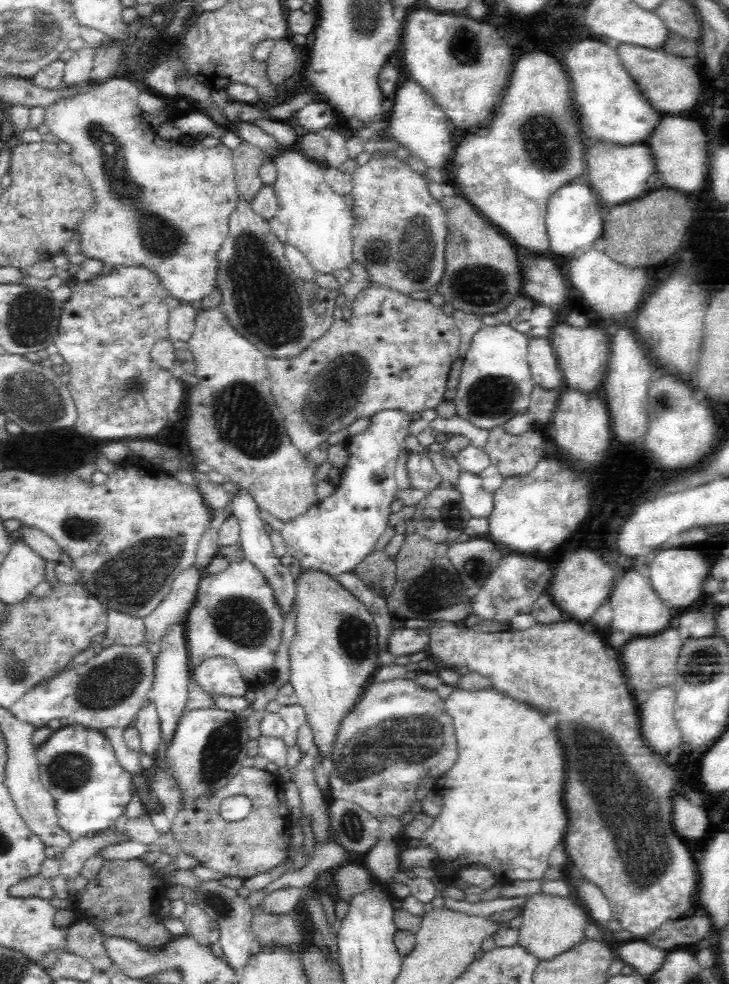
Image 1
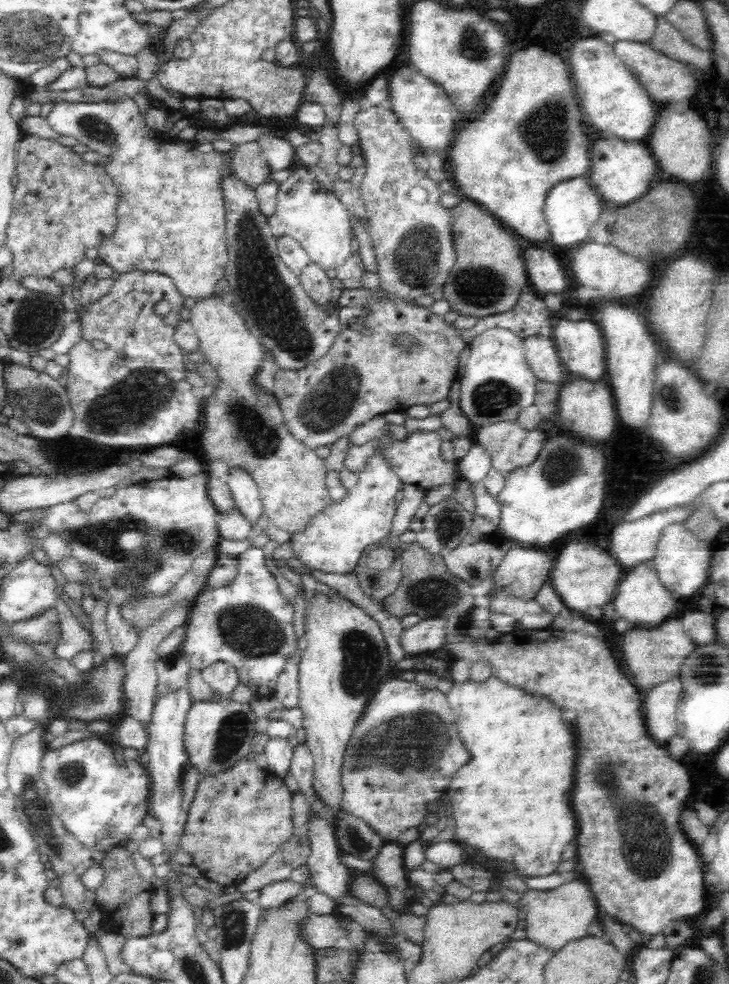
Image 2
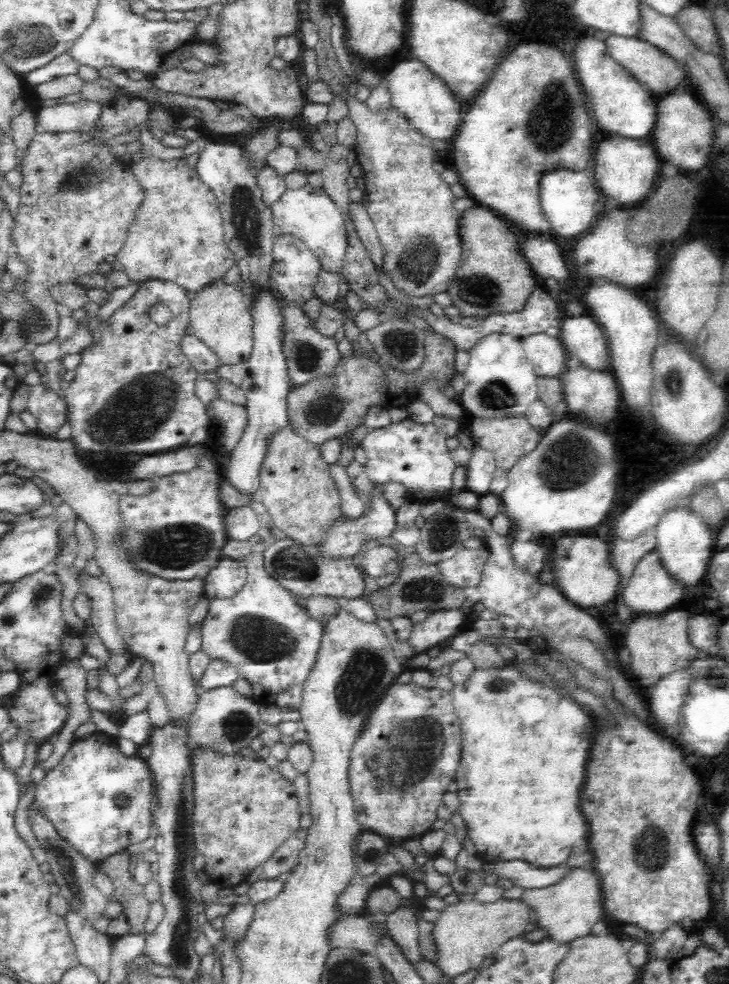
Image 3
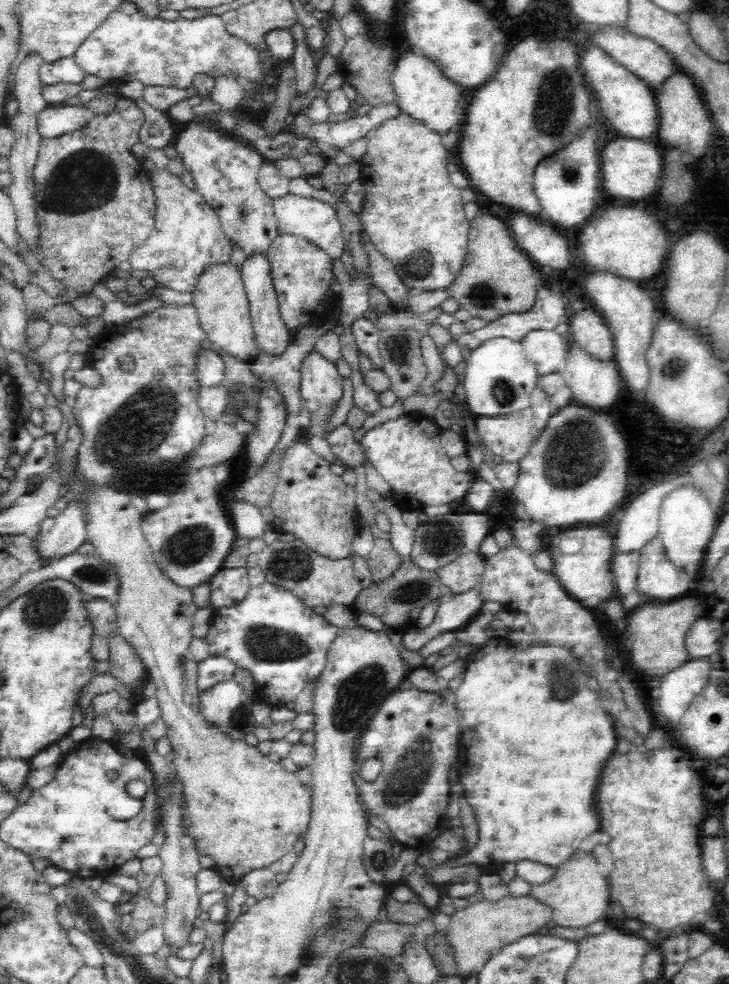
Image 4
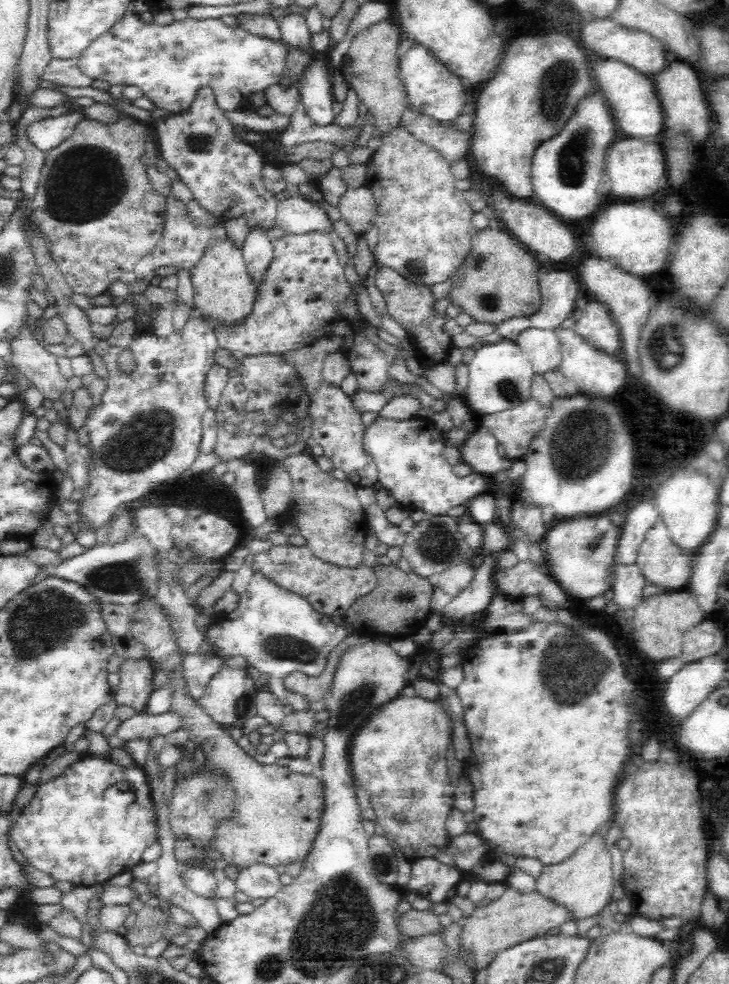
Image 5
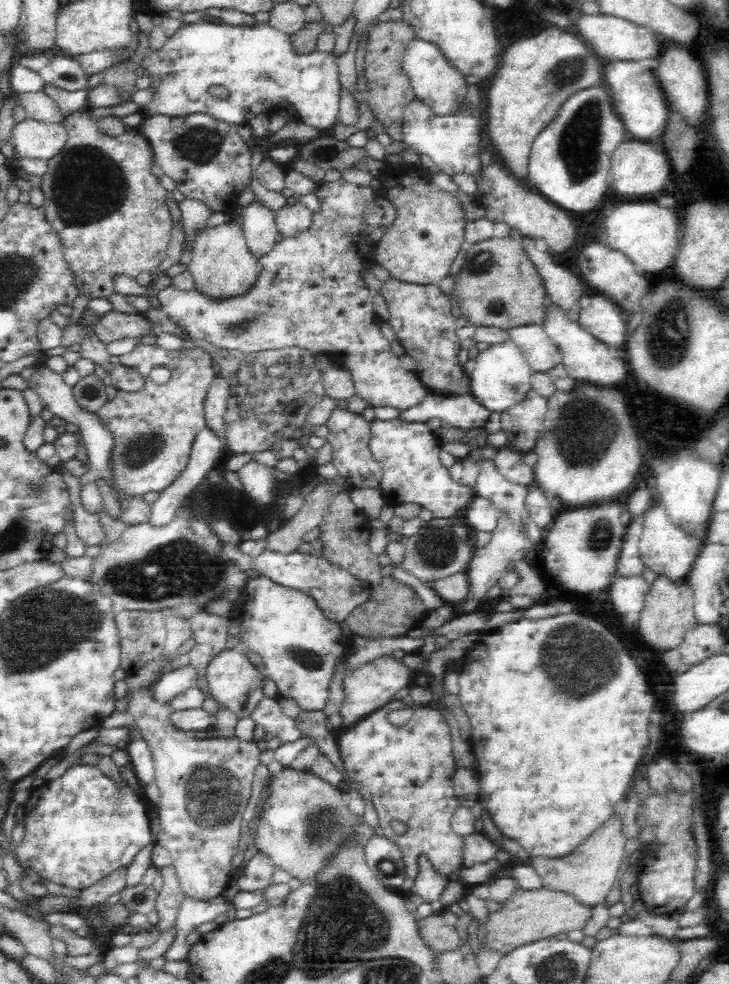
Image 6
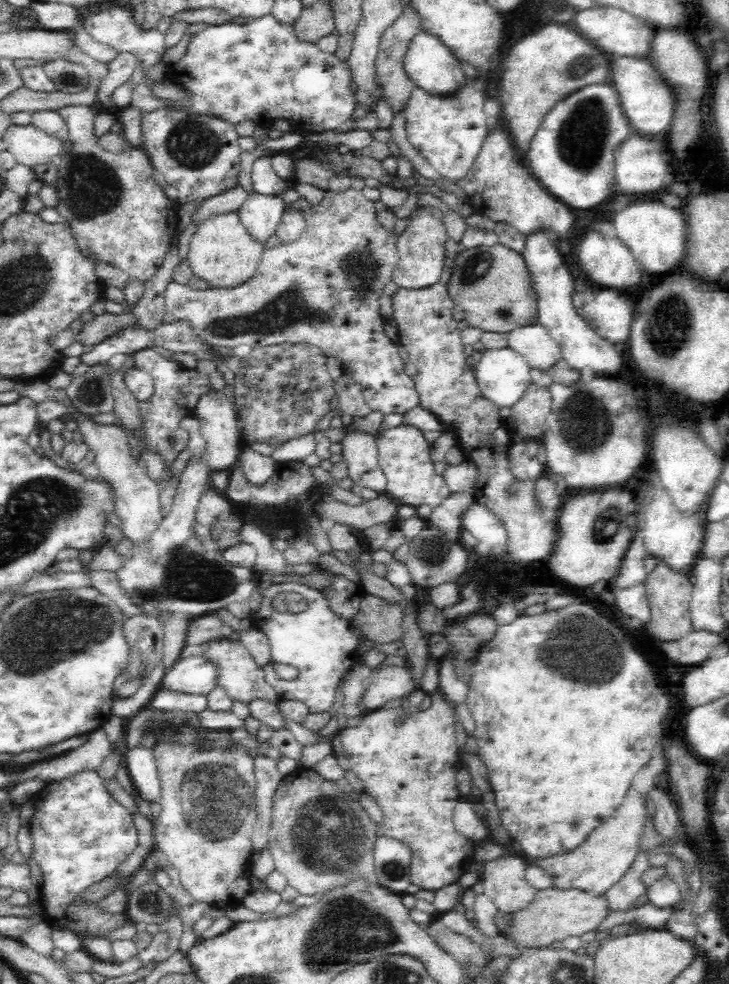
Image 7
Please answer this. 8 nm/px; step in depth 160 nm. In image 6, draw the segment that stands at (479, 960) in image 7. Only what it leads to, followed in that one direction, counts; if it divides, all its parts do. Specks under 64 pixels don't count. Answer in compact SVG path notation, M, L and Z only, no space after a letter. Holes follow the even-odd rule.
M432 913L417 918L416 924L422 942L434 953L455 949L460 945L458 933L443 921L442 915Z

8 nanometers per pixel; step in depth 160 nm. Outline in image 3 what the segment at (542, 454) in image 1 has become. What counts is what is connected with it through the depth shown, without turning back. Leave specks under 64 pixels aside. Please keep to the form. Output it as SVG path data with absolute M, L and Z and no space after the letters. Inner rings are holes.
M524 415L484 420L469 418L467 419L467 427L476 446L494 453L497 468L506 471L509 471L520 458L530 454L532 450L536 450L536 446L543 436L541 430L528 424Z

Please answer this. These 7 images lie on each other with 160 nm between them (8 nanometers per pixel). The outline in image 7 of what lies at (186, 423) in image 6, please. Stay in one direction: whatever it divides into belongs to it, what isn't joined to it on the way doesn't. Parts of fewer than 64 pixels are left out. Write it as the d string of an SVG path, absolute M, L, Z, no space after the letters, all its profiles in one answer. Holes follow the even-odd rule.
M152 347L140 349L128 354L134 368L144 370L152 378L154 392L144 401L138 401L139 425L128 426L119 424L126 437L130 454L140 466L146 469L145 453L155 454L163 464L163 470L169 472L171 464L178 454L186 450L190 431L183 425L186 418L194 418L196 406L200 398L210 391L210 376L207 372L194 369L186 369L178 361L166 358L155 352Z

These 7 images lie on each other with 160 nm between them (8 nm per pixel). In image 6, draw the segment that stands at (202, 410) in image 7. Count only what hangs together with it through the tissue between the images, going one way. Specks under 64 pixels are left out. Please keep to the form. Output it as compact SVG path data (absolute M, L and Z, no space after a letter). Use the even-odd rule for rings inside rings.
M216 376L210 384L205 402L206 426L212 427L220 439L223 438L223 414L229 396L230 383L222 376Z

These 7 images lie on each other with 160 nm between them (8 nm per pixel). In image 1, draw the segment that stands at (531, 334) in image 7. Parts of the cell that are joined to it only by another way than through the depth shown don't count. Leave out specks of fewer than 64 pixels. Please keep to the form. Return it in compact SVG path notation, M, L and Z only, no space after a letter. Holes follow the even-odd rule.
M548 338L529 340L528 362L535 385L554 390L562 384L563 376Z

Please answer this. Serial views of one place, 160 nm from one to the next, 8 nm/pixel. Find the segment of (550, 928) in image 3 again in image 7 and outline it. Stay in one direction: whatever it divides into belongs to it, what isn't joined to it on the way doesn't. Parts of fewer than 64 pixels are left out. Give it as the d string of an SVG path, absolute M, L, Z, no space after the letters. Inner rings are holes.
M630 788L627 796L616 810L600 826L597 826L580 846L571 851L548 858L525 856L522 847L509 851L525 858L531 865L538 866L550 877L551 886L557 889L580 889L592 896L603 896L605 892L620 880L630 868L640 849L640 834L648 813L646 796Z

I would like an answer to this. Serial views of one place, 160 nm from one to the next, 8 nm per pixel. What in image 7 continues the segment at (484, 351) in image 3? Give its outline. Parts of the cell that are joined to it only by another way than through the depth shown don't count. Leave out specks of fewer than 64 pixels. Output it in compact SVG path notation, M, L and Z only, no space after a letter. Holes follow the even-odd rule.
M508 346L483 352L480 361L473 365L473 373L480 393L486 401L500 407L514 406L522 399L531 383L531 369L526 359Z

